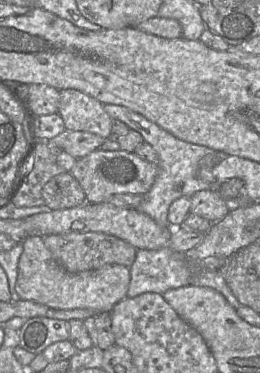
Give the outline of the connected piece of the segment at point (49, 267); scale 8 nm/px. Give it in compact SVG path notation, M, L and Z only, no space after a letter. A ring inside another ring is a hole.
M29 236L22 244L23 252L18 261L16 280L16 292L22 300L38 302L53 309L87 308L103 313L111 312L118 302L127 297L131 279L128 267L109 264L98 269L69 273L53 258L43 237Z

